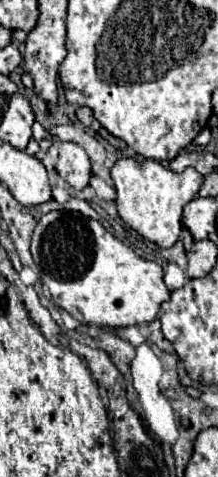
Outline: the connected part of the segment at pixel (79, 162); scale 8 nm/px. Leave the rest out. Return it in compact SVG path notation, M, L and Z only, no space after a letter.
M54 141L50 147L52 155L56 157L56 171L58 175L74 189L84 189L90 181L90 159L86 151L76 143Z

